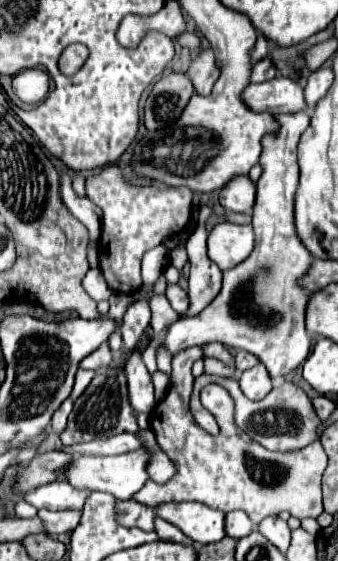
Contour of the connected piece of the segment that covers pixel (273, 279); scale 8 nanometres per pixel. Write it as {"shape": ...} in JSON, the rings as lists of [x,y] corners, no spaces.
{"shape":[[[306,111],[290,113],[290,115],[278,115],[278,133],[270,133],[262,139],[262,155],[260,155],[260,165],[262,165],[262,177],[258,179],[256,187],[256,203],[254,203],[254,213],[252,213],[252,227],[256,235],[254,251],[248,255],[240,265],[234,269],[228,269],[222,279],[222,291],[218,297],[198,315],[178,319],[162,345],[170,349],[170,353],[178,353],[180,349],[192,347],[192,345],[204,345],[204,343],[222,343],[228,349],[244,349],[252,355],[256,355],[268,369],[270,377],[284,377],[290,371],[294,371],[300,363],[306,361],[310,353],[310,337],[306,333],[304,325],[304,311],[306,311],[306,299],[308,293],[296,285],[296,279],[306,273],[306,269],[312,263],[312,255],[302,247],[296,231],[294,231],[294,193],[298,187],[298,141],[306,127],[310,125],[310,115]]]}

